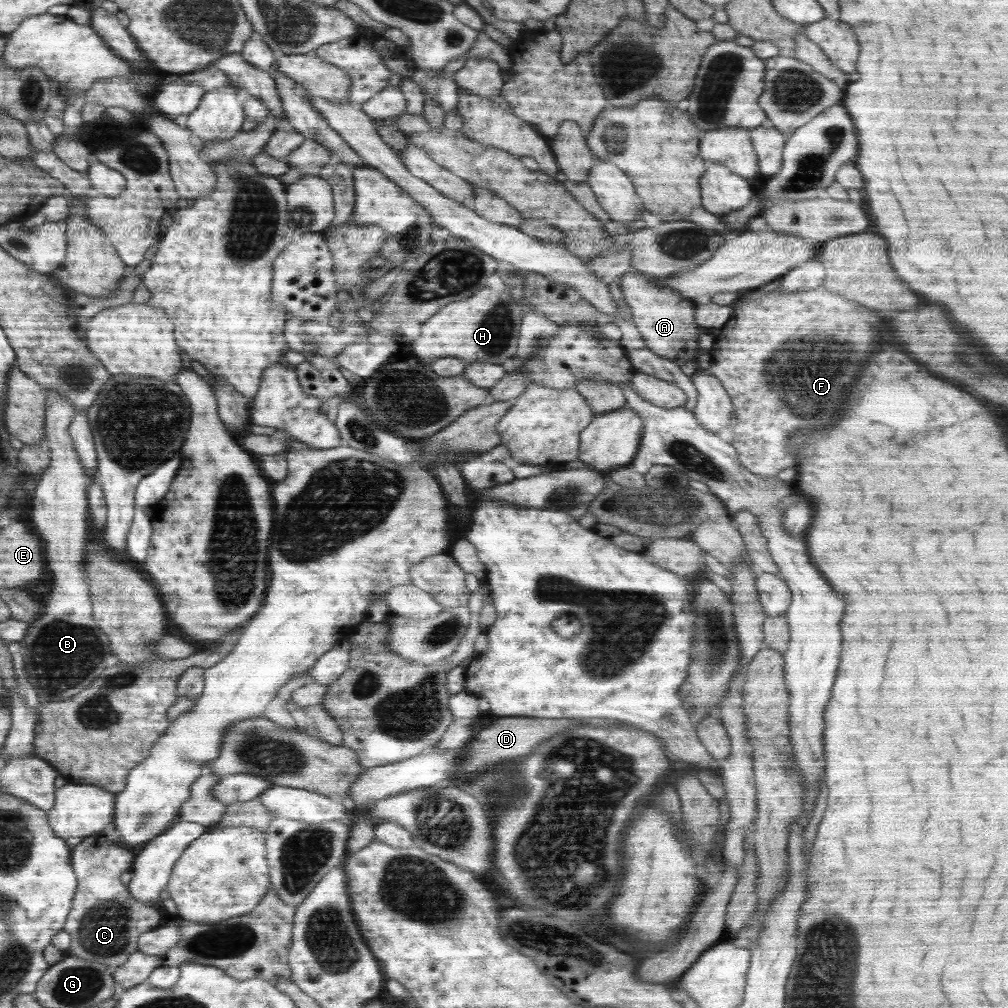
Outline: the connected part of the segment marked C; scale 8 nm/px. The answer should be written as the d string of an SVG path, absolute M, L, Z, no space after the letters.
M98 834L83 837L73 848L73 868L80 887L66 919L65 929L71 936L67 954L86 962L106 964L108 969L113 970L122 966L130 954L138 951L141 935L160 926L166 913L159 903L142 903L122 884L120 876L131 870L130 866L138 857L130 847Z

